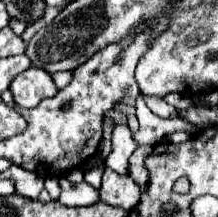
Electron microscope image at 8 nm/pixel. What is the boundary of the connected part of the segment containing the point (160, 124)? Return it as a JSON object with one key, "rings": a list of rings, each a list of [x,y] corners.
{"rings":[[[139,95],[135,103],[136,116],[139,122],[139,130],[133,133],[133,138],[138,145],[155,145],[163,136],[177,131],[185,131],[190,134],[198,133],[195,125],[185,122],[182,118],[163,119],[158,117],[146,106],[143,96]]]}

